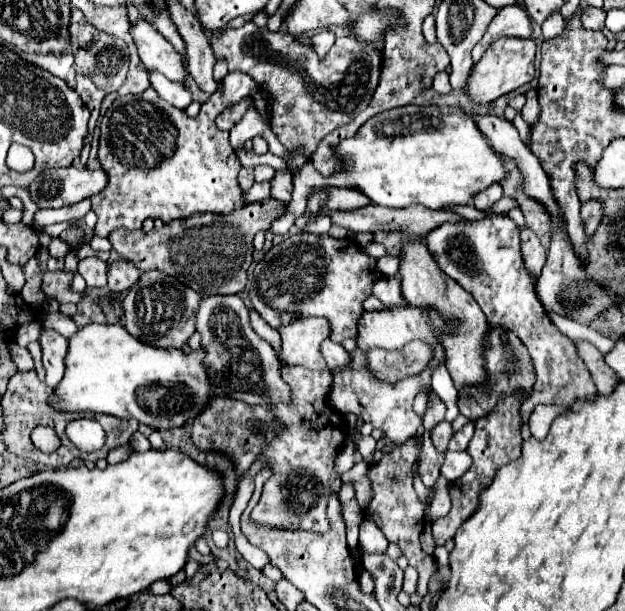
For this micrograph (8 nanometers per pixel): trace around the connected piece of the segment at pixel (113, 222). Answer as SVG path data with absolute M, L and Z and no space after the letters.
M229 72L223 78L223 90L211 94L211 98L201 106L199 116L191 118L183 110L171 106L161 100L155 88L147 88L135 96L117 98L111 108L105 112L101 120L101 140L99 140L99 162L105 170L109 182L97 196L91 198L93 212L97 214L95 236L109 236L115 228L131 228L139 230L145 218L161 218L163 222L171 222L177 218L187 218L197 212L219 212L227 214L235 208L243 208L243 190L237 184L237 174L241 170L241 162L237 160L231 144L229 132L221 132L215 126L215 118L231 104L239 102L243 96L251 96L257 92L255 80L245 72Z

